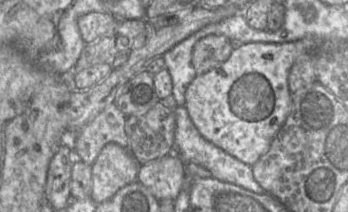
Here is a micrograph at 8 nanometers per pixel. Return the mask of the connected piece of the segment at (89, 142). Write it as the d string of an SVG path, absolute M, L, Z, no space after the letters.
M114 103L108 105L75 134L73 151L76 159L92 166L102 148L108 143L116 143L128 149L126 118Z

